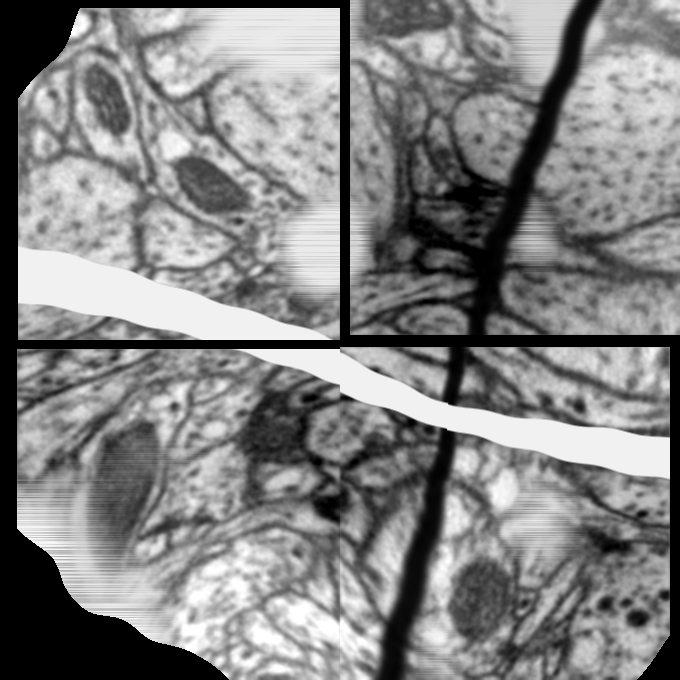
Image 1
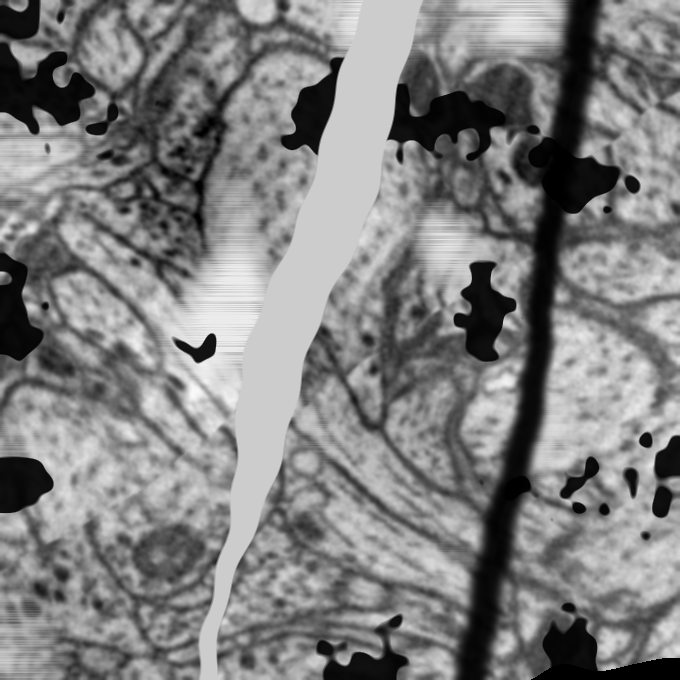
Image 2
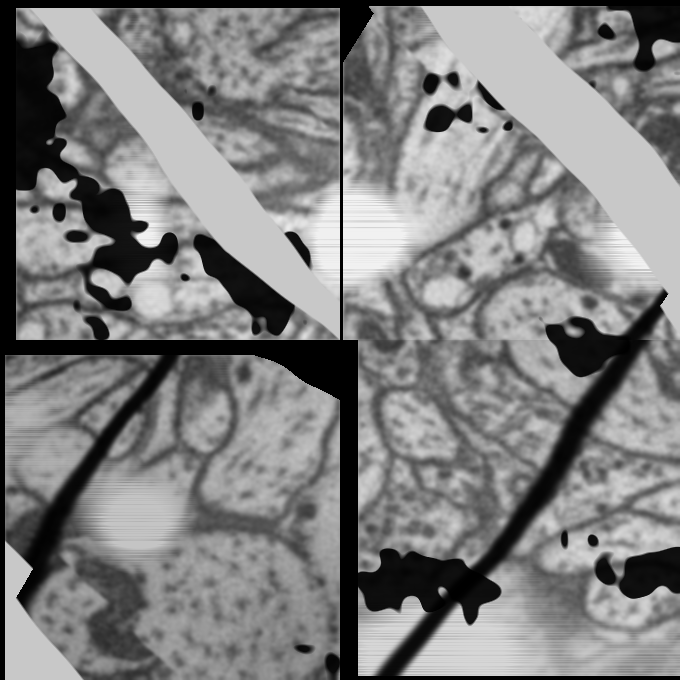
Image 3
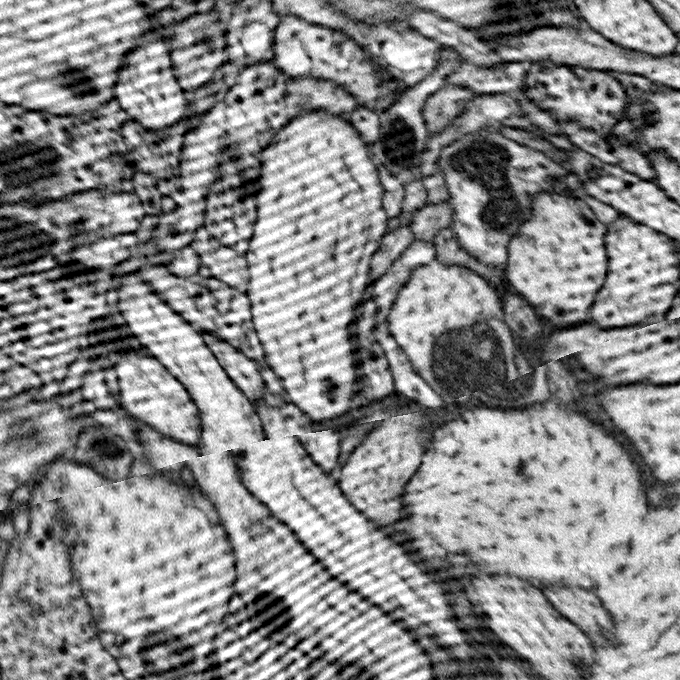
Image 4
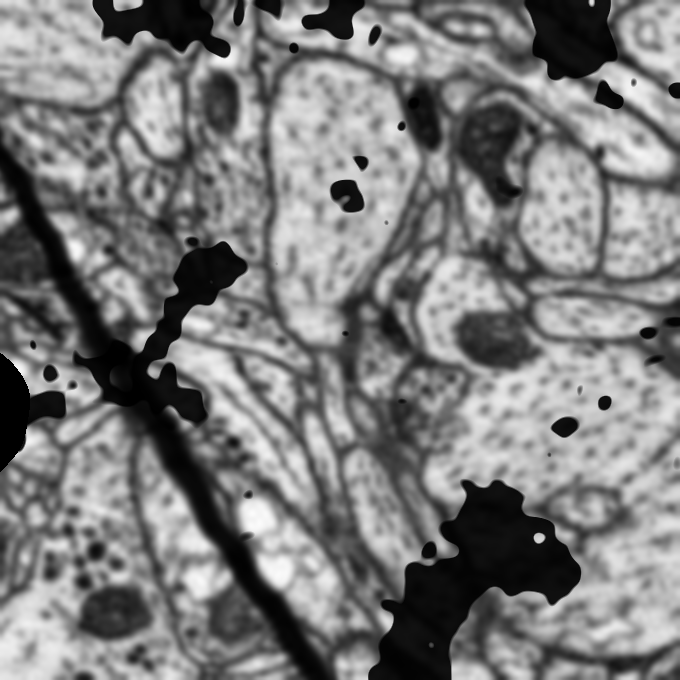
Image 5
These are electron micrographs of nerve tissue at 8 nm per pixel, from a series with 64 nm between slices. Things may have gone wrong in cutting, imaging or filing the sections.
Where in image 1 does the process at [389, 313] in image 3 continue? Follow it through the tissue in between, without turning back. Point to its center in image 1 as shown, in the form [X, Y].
[107, 37]

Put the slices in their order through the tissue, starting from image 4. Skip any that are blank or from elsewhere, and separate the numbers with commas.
4, 2, 3, 5, 1

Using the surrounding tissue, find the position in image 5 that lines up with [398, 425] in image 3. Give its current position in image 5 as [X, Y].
[139, 77]

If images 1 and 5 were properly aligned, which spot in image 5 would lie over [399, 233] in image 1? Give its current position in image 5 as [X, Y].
[319, 312]

